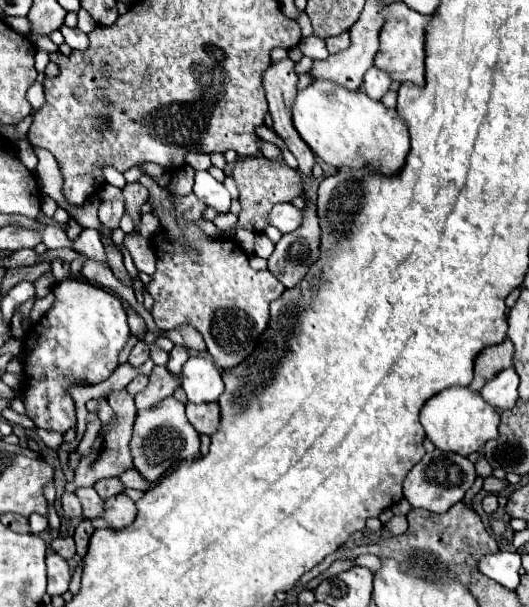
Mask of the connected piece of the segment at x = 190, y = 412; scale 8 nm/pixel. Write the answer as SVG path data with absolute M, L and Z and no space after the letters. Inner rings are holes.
M187 402L187 418L199 434L209 434L211 436L217 430L219 404L217 402L209 402L209 404Z

